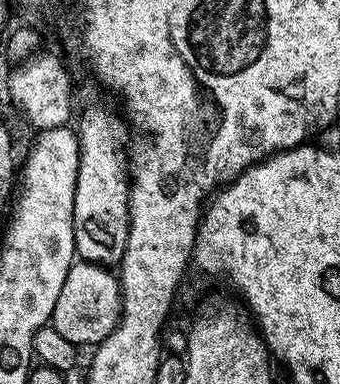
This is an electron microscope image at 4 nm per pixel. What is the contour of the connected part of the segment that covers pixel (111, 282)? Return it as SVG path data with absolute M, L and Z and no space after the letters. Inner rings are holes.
M75 260L74 266L68 271L68 279L64 279L64 288L60 290L60 299L56 299L56 307L50 316L50 324L68 343L79 347L96 347L118 326L122 318L122 287L117 276L105 265L93 265L91 261Z

